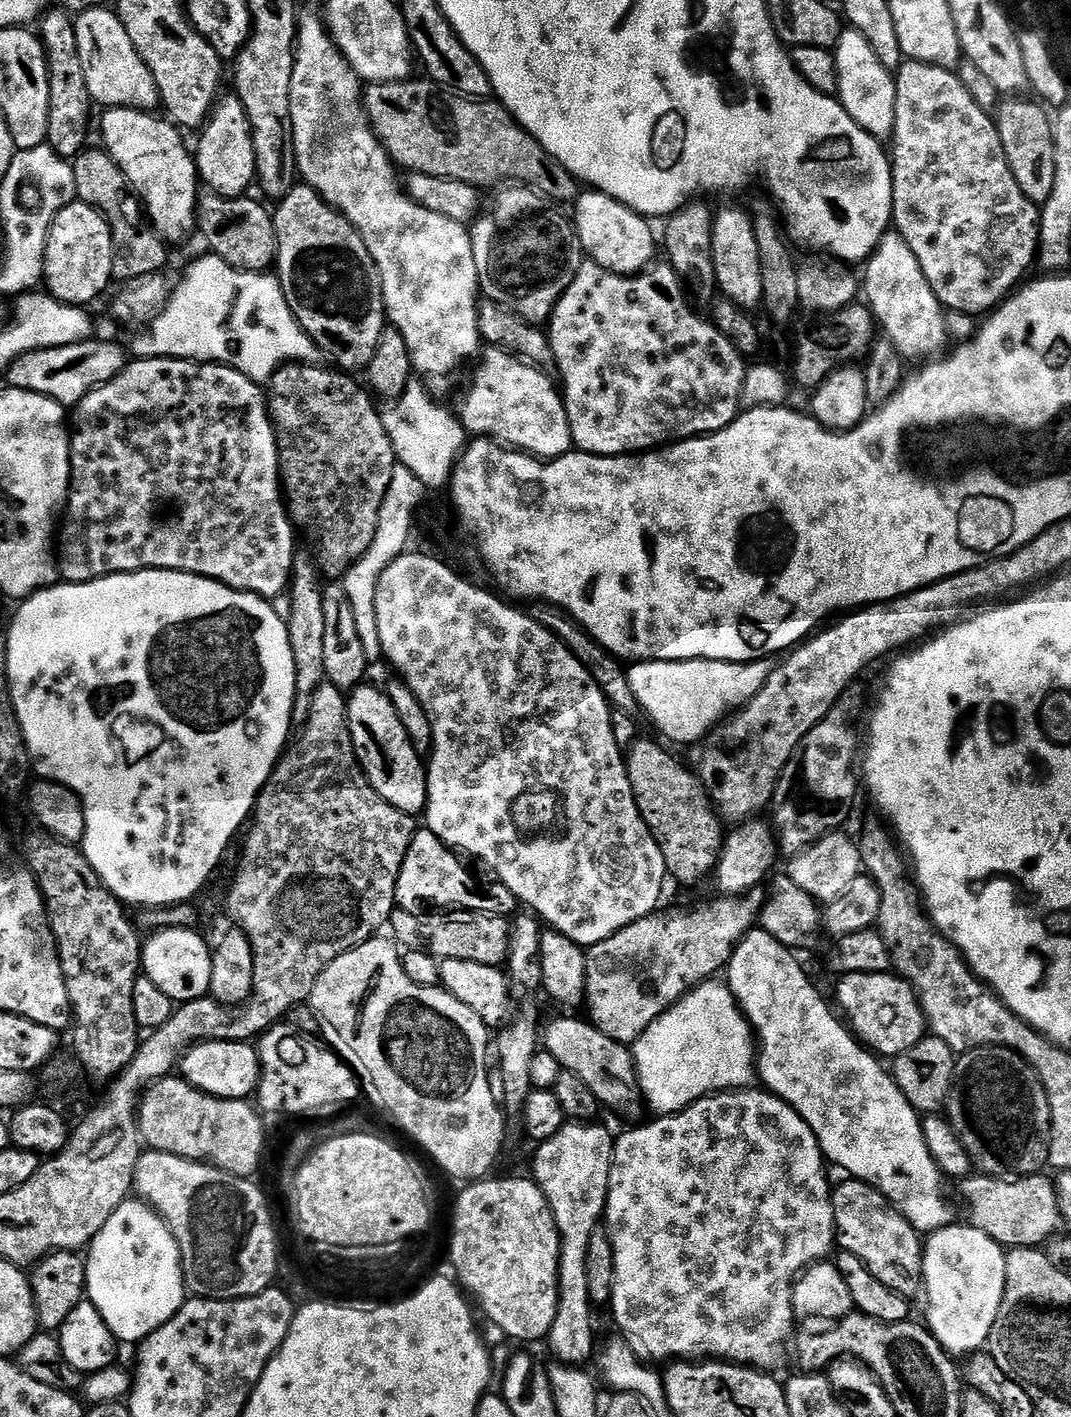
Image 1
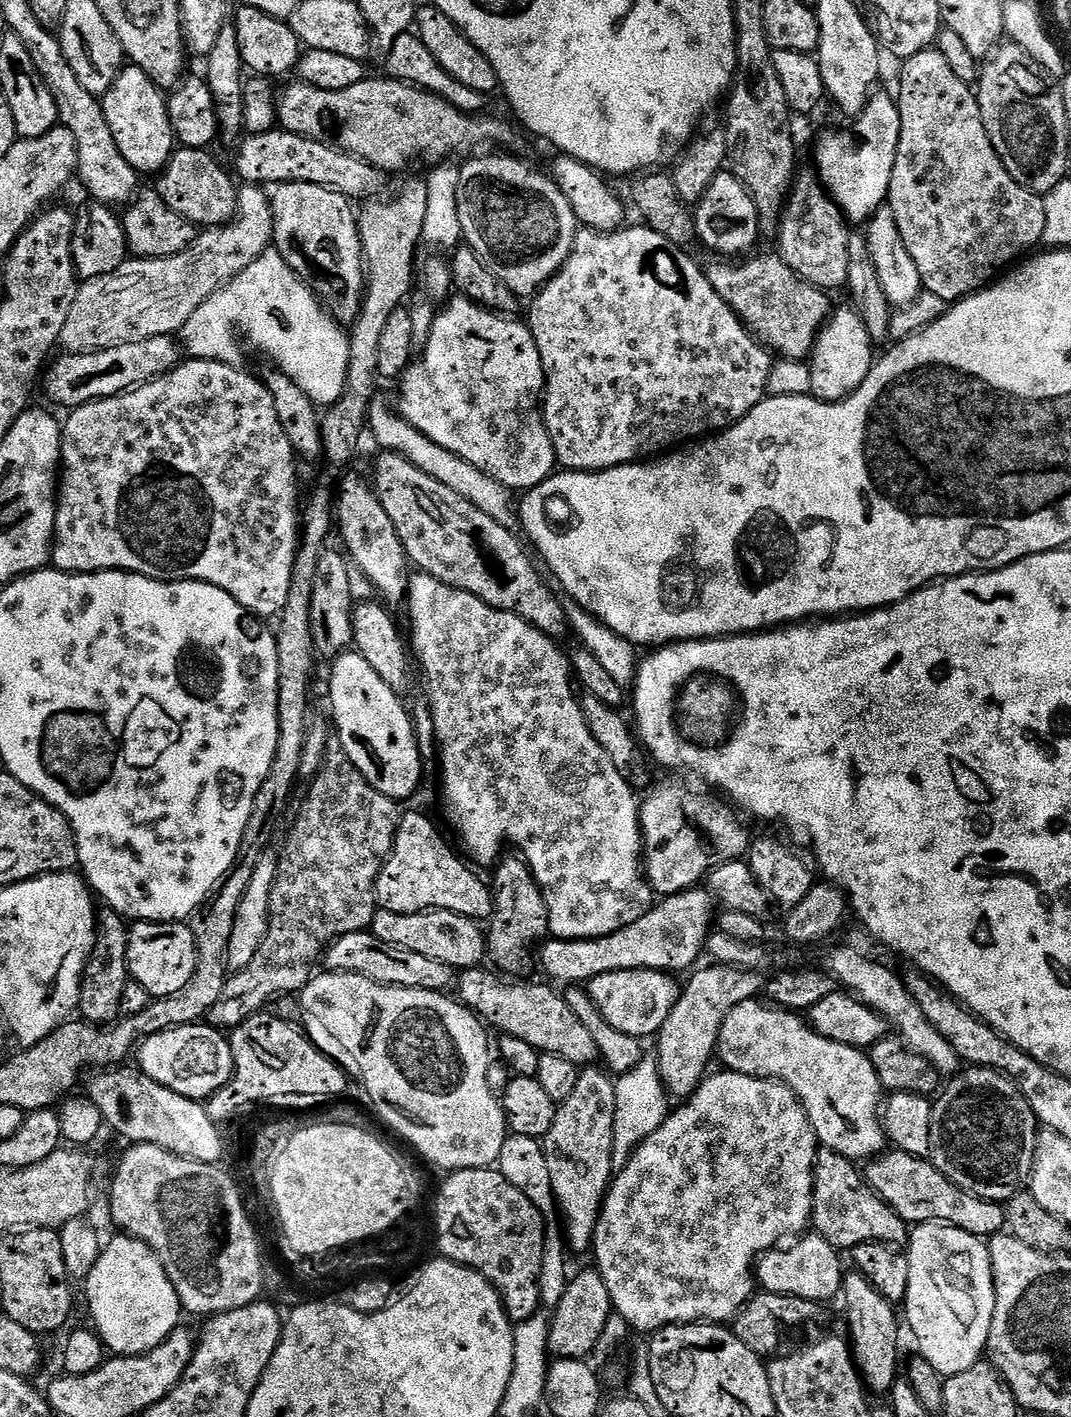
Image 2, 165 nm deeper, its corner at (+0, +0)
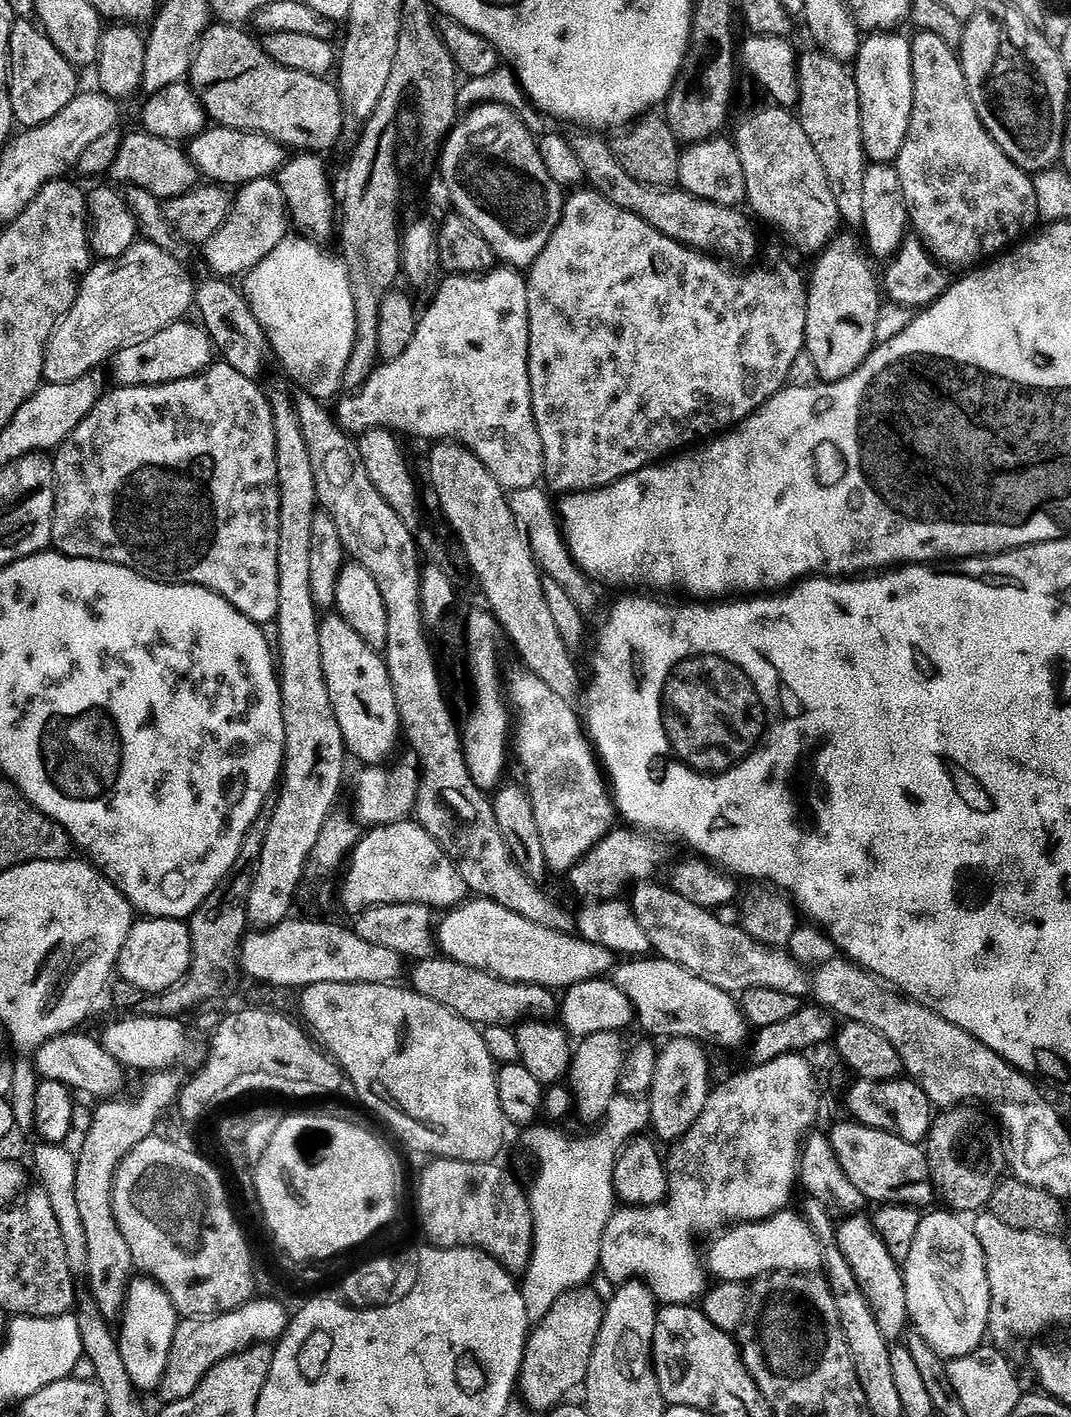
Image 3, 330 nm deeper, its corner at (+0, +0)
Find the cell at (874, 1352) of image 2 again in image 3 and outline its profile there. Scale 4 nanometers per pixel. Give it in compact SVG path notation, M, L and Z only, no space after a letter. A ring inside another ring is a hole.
M864 1214L839 1221L836 1229L836 1244L842 1250L846 1262L850 1262L850 1270L854 1270L854 1278L858 1278L858 1286L862 1286L862 1294L866 1294L866 1302L870 1302L870 1310L874 1310L874 1318L882 1334L889 1342L899 1341L910 1324L901 1265L894 1258L890 1258L890 1250L886 1250L886 1242L878 1238L871 1219Z

